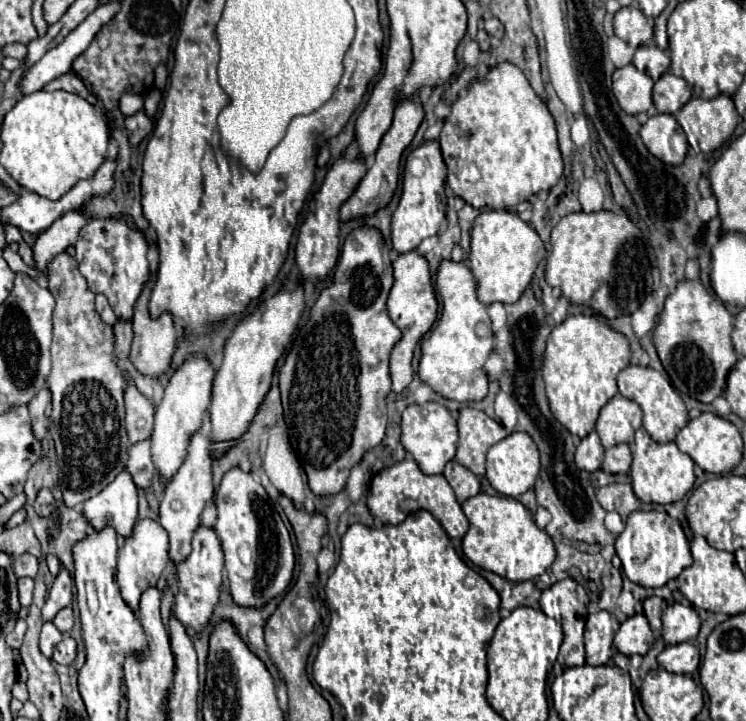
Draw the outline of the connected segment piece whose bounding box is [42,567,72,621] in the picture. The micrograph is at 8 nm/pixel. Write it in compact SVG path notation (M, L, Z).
M62 567L60 575L56 577L54 585L48 591L46 603L42 607L42 619L44 621L52 621L56 617L56 613L64 607L68 607L72 603L72 577L68 575L68 571Z

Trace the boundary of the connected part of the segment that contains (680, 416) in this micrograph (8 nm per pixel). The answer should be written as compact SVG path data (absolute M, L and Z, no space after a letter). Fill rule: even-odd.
M628 365L626 369L620 371L618 375L618 389L624 397L636 401L642 411L644 411L644 429L648 435L658 441L658 443L668 443L674 441L676 435L686 427L688 423L688 411L680 395L672 389L670 381L664 379L658 371L652 367L638 367L638 365Z

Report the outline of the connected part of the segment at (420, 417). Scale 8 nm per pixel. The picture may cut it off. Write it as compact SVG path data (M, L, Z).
M426 403L426 405L408 405L402 413L402 445L414 457L420 471L426 475L436 475L444 471L444 465L454 459L456 455L456 441L458 429L456 421L440 403Z

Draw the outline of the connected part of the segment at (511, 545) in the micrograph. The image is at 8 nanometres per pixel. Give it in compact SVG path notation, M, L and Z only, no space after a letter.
M478 493L462 503L470 529L462 539L464 555L480 569L492 571L508 581L520 583L542 575L554 561L554 543L546 531L538 529L530 511L512 497Z

